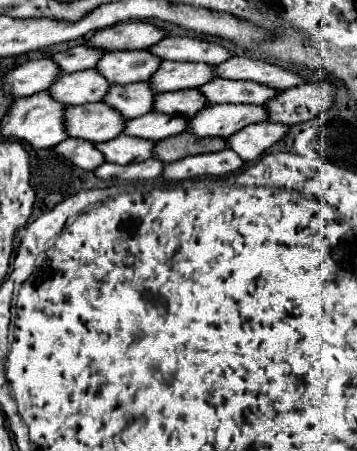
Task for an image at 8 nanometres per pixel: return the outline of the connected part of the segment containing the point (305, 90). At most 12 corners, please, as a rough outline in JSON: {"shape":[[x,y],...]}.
{"shape":[[310,82],[266,104],[270,122],[308,122],[334,104],[336,86]]}

